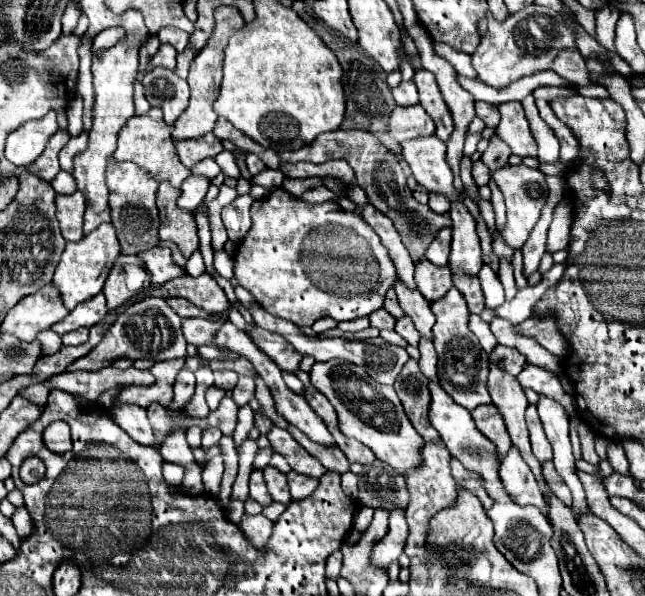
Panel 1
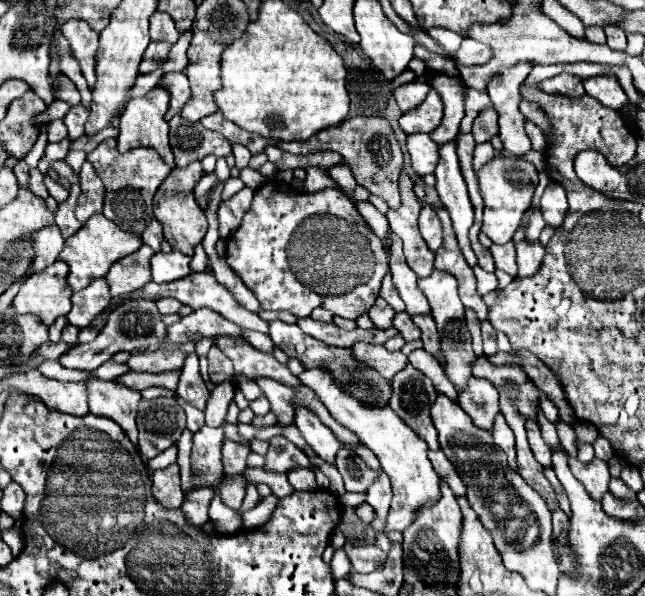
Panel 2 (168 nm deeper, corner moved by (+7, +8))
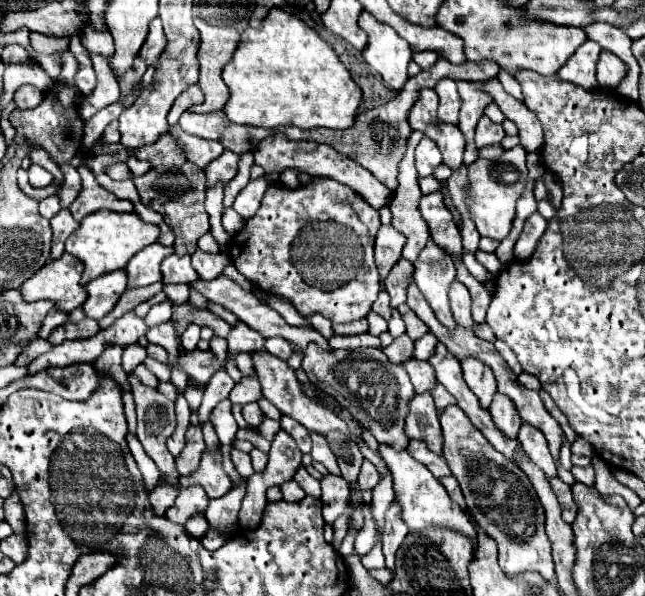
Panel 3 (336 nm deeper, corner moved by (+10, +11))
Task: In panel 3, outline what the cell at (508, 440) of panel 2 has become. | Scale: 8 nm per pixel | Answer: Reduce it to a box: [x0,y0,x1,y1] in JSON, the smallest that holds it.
[489,392,521,438]

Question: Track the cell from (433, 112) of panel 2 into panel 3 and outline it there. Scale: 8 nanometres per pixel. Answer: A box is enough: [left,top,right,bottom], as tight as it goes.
[435,80,461,124]

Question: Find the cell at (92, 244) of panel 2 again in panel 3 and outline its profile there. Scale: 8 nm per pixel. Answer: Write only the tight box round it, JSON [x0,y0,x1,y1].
[65,210,159,284]

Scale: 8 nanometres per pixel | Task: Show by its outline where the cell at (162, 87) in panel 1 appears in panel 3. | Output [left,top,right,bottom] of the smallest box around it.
[167,86,203,124]

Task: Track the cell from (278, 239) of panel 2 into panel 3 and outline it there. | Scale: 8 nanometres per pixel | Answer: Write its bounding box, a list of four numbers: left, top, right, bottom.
[229,178,381,322]

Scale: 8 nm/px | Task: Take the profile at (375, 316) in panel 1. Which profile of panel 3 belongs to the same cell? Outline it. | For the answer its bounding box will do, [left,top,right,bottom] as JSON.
[373,290,391,320]

